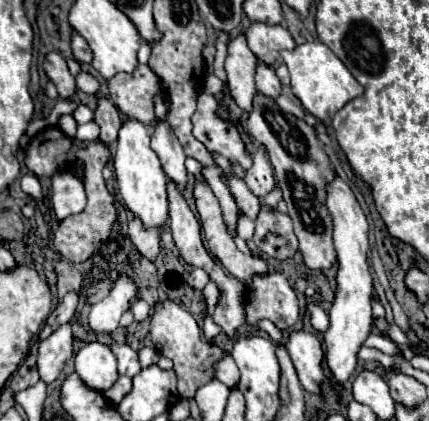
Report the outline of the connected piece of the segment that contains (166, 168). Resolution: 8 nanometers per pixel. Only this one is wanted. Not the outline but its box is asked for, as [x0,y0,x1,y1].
[151,122,189,188]

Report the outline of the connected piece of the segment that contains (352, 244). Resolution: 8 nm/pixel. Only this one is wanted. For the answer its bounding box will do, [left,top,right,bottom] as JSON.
[325,174,373,398]

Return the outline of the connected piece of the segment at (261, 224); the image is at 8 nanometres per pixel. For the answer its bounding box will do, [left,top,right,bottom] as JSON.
[253,204,299,260]

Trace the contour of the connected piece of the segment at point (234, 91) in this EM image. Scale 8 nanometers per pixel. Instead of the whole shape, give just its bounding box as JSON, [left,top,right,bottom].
[225,34,259,112]

